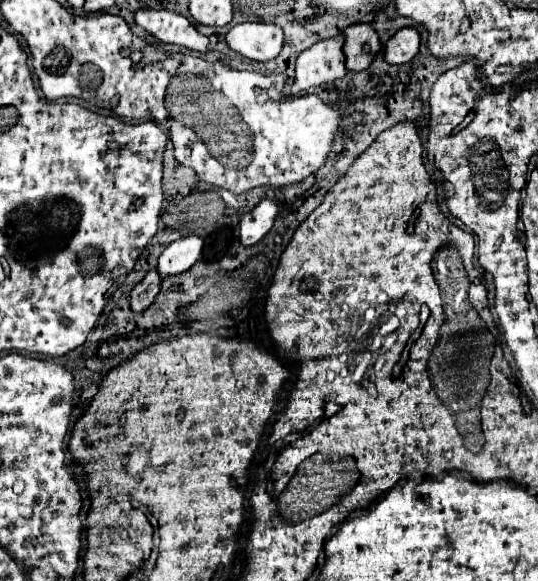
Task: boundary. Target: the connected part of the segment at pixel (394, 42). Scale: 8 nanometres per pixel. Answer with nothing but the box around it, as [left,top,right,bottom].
[385,27,421,65]

